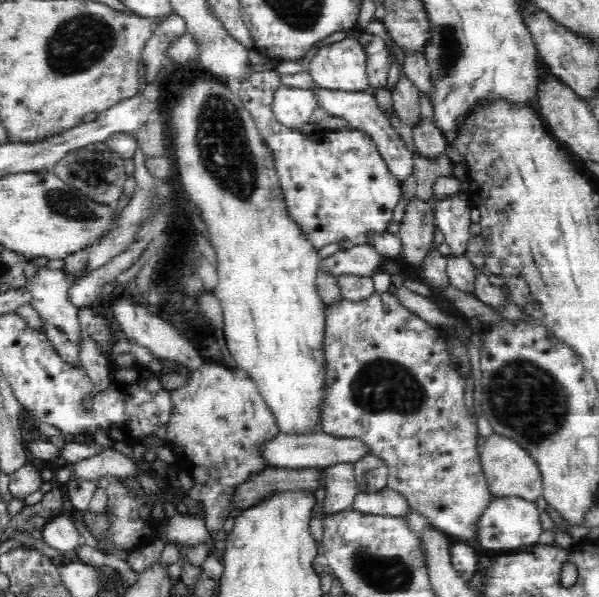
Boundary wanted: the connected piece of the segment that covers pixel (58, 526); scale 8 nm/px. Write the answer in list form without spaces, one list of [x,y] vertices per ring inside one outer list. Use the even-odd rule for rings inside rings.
[[[64,513],[52,516],[42,530],[41,538],[43,542],[54,548],[70,555],[78,545],[78,530],[74,527],[73,519]]]

